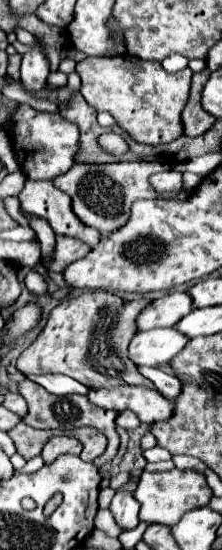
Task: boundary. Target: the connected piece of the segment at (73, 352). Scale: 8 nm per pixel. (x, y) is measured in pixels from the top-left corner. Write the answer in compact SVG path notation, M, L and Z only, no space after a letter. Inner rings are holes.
M87 291L79 297L61 301L51 311L49 321L35 343L29 345L17 359L17 369L25 375L69 375L89 389L115 385L151 387L151 383L141 373L137 373L135 363L127 357L129 339L137 333L135 317L147 303L147 299L125 301L107 291Z

